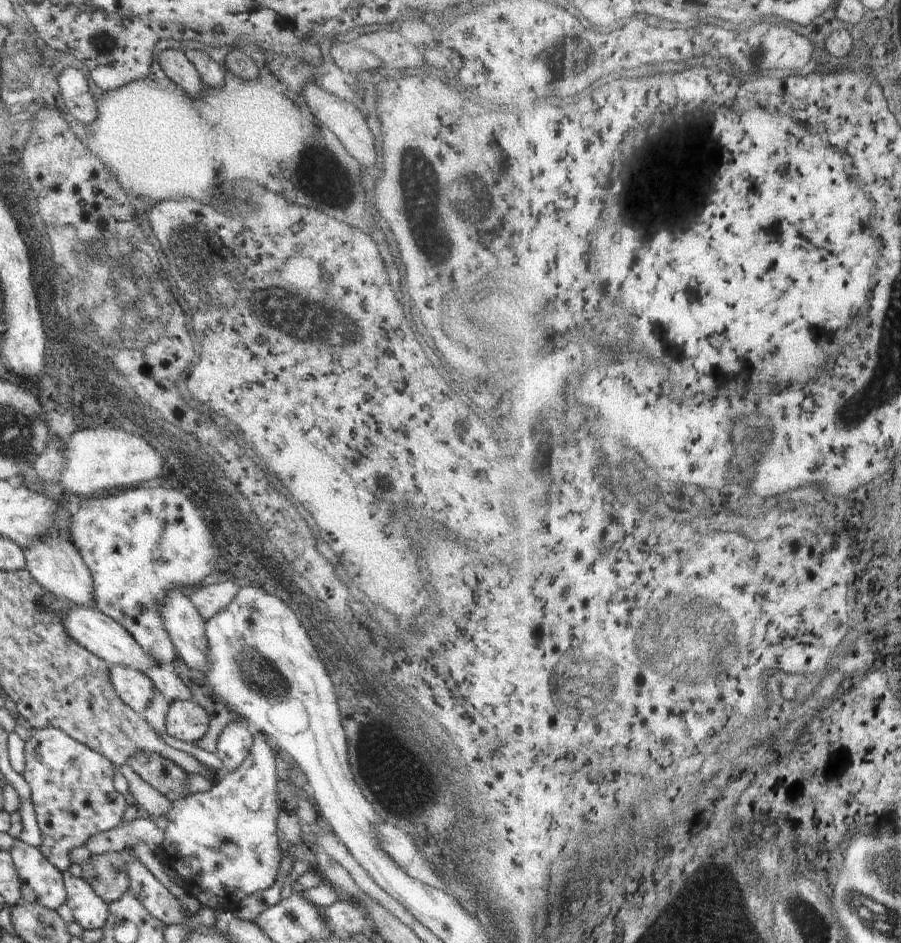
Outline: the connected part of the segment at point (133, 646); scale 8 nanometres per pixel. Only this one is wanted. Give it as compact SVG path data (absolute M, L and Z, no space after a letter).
M71 604L69 613L63 617L63 625L78 644L110 665L122 665L137 671L147 671L150 667L158 665L157 660L145 651L123 626L98 609Z

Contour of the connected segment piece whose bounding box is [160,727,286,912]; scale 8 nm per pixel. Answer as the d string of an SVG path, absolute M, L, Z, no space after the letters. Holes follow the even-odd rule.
M253 727L252 733L254 744L240 766L223 773L210 791L192 793L171 803L170 812L166 816L168 826L164 831L165 839L160 846L166 857L165 866L179 875L190 895L196 897L202 906L213 908L217 912L233 912L239 907L240 900L256 894L258 890L270 888L276 881L280 862L286 853L277 825L276 788L280 778L276 773L274 745L260 729ZM225 842L236 844L239 849L236 858L229 858L220 850Z

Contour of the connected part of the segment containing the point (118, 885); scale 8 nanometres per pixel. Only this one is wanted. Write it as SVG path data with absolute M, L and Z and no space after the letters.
M119 852L92 855L81 869L83 879L108 904L130 892L126 861Z

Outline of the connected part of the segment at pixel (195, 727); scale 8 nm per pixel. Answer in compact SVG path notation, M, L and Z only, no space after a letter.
M172 701L166 715L166 732L182 742L196 742L208 730L209 716L196 701Z

